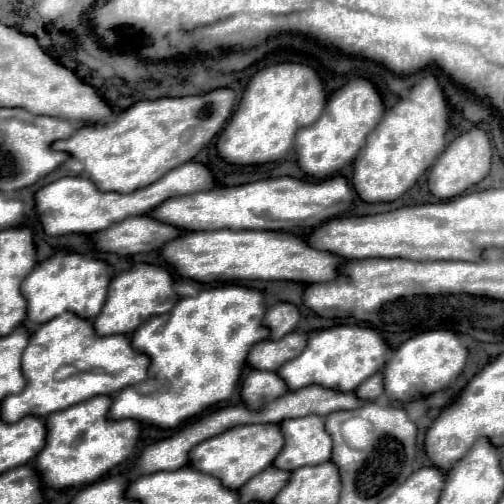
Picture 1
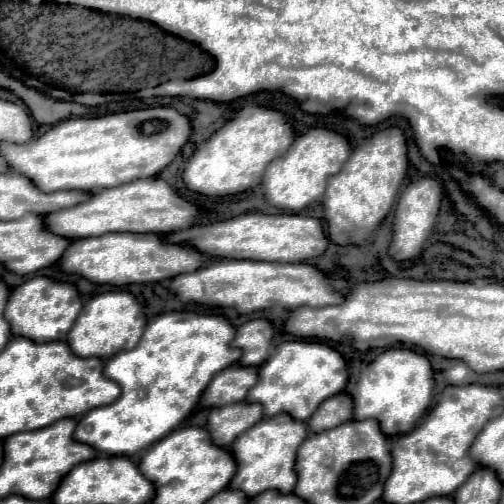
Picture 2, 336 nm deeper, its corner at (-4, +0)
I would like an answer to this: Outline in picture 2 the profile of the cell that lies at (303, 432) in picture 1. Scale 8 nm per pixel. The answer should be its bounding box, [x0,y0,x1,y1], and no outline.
[227,413,307,497]

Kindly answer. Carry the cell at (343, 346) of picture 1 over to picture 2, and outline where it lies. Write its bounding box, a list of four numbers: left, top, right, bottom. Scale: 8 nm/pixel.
[245,341,347,421]

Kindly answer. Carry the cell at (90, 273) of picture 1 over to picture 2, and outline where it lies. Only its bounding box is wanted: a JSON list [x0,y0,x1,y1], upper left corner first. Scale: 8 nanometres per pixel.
[3,277,81,343]

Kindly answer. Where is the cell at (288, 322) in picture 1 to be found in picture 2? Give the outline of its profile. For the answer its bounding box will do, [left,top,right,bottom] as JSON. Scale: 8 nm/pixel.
[231,319,273,367]

